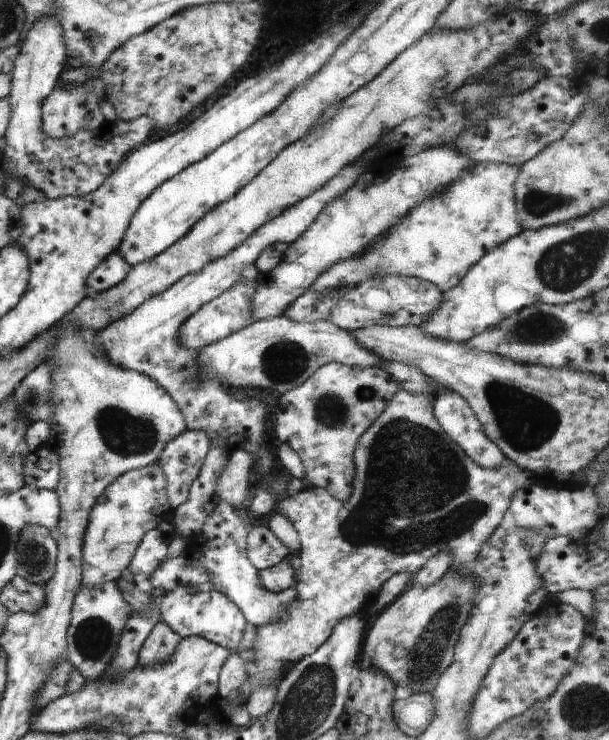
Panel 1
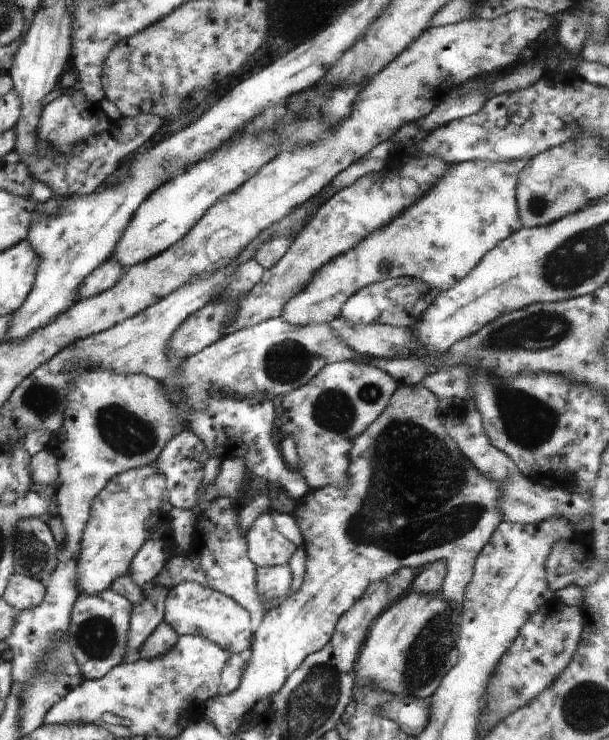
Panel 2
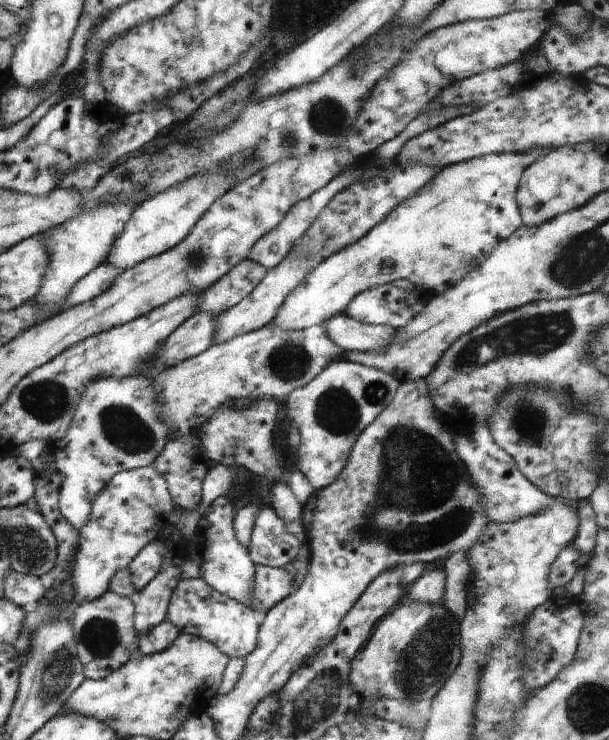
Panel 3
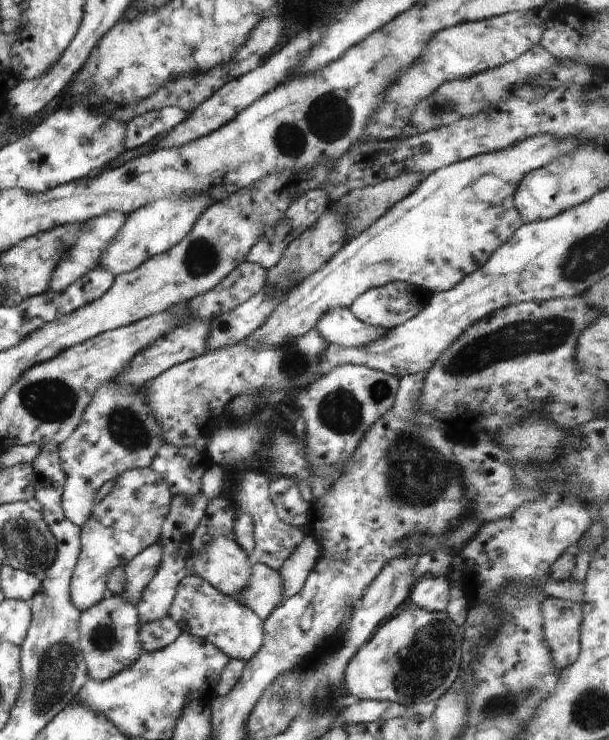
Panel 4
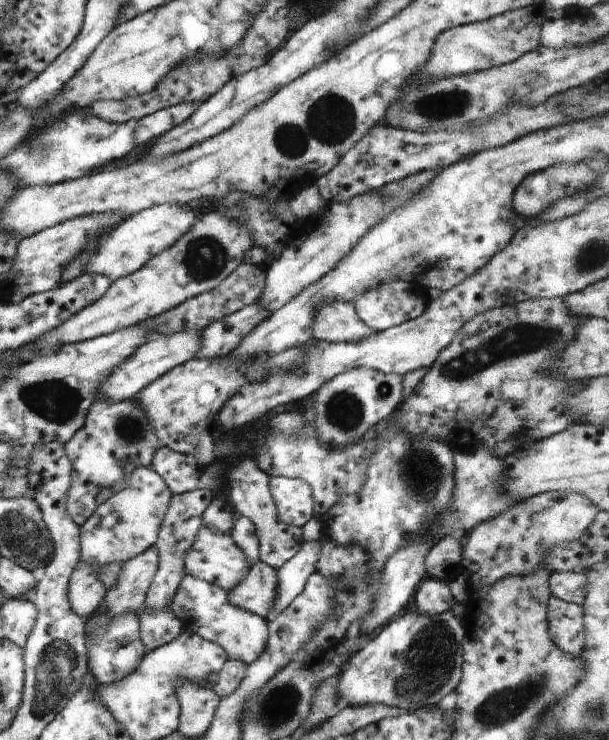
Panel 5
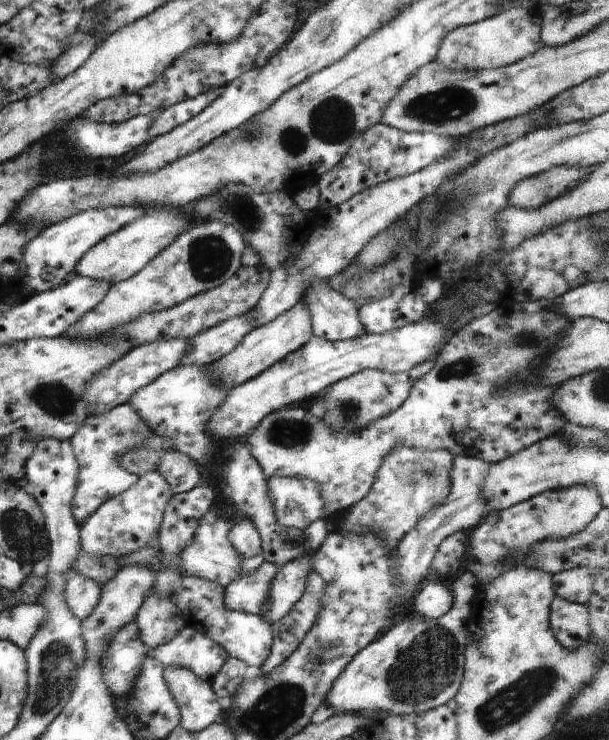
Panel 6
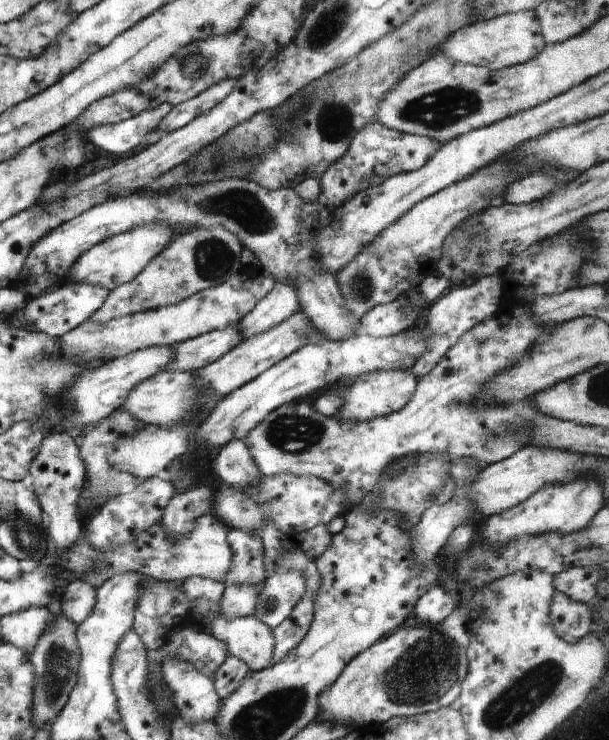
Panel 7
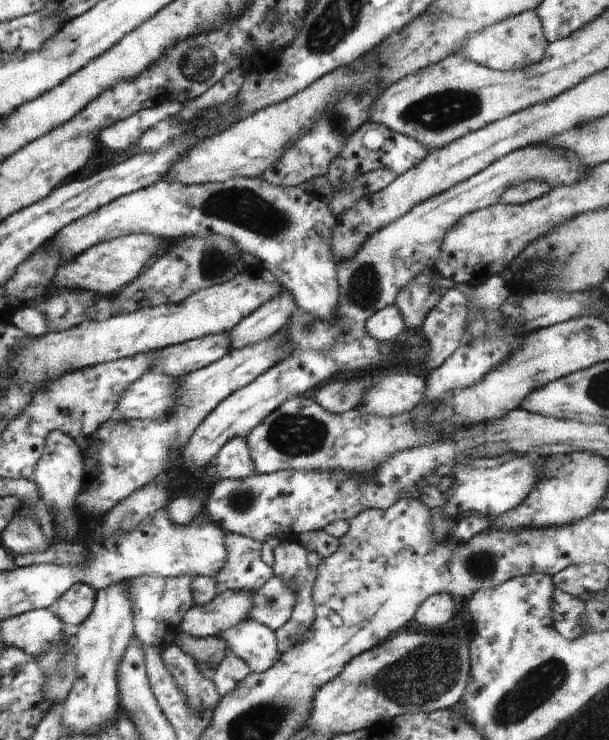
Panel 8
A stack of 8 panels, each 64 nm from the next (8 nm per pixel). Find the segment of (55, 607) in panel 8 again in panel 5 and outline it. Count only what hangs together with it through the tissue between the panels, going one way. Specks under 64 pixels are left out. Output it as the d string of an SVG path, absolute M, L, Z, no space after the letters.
M136 467L128 478L127 487L113 492L112 497L99 504L94 514L80 526L81 557L69 580L68 600L72 610L85 620L94 616L106 592L97 577L97 568L112 561L123 564L155 547L173 495L162 477L151 467Z

